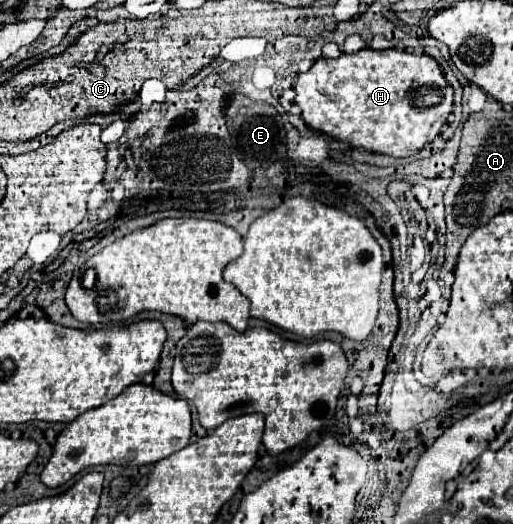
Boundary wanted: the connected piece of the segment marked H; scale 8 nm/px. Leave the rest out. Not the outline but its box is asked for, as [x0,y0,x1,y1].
[293,48,453,156]

